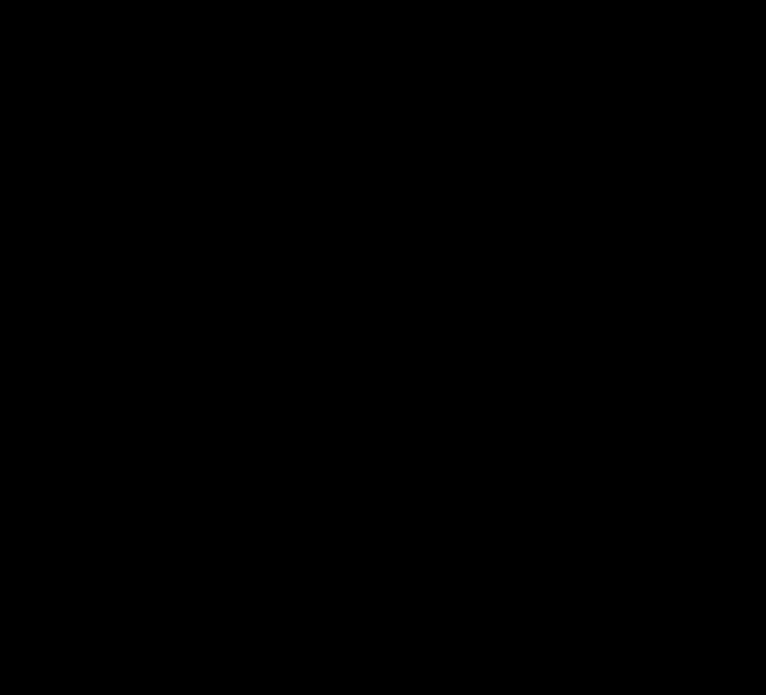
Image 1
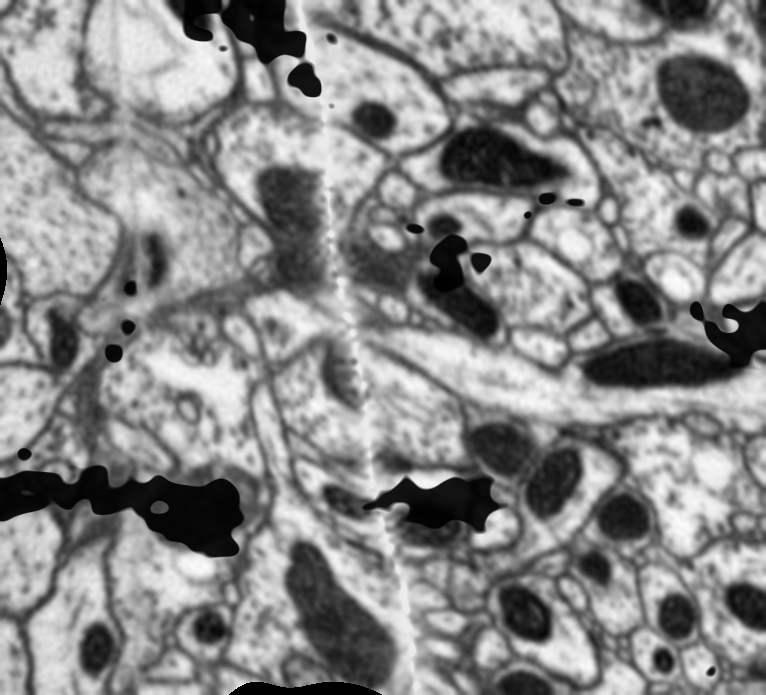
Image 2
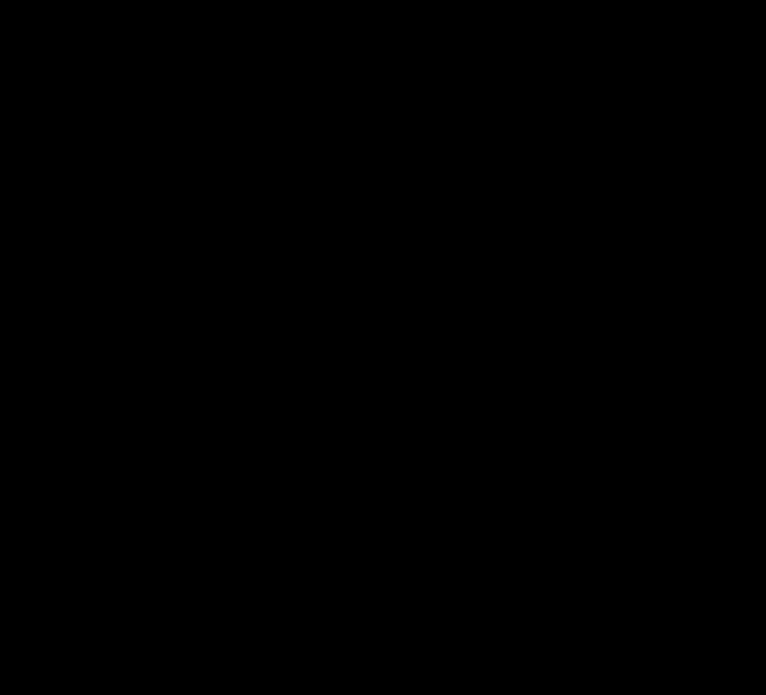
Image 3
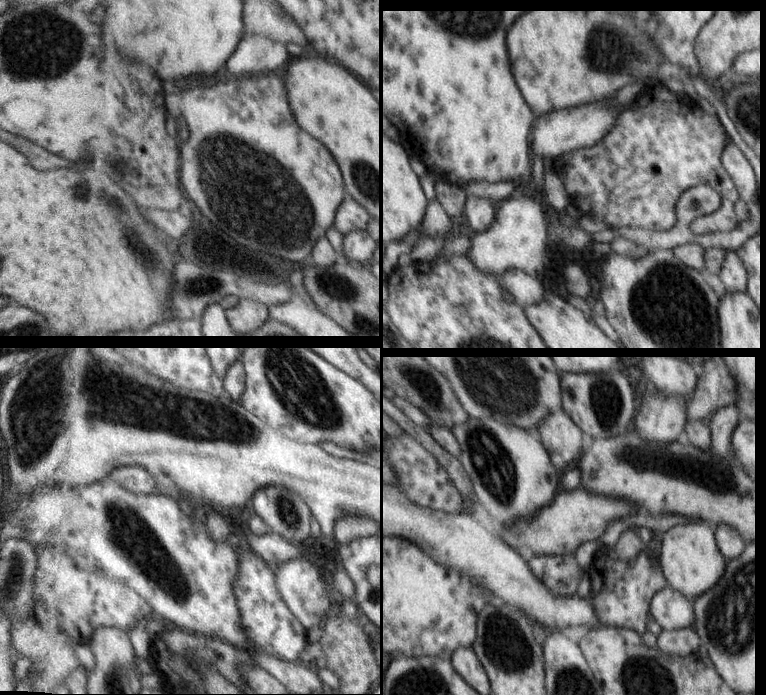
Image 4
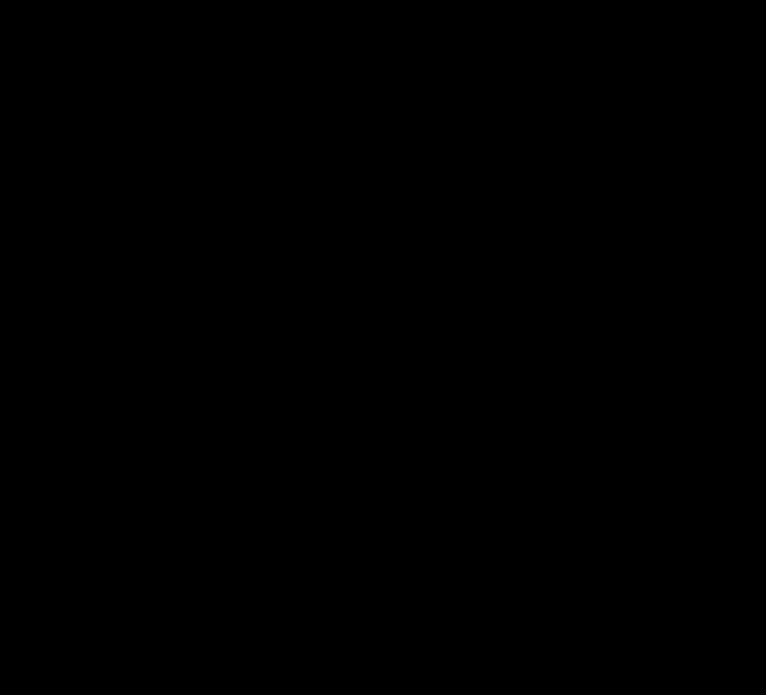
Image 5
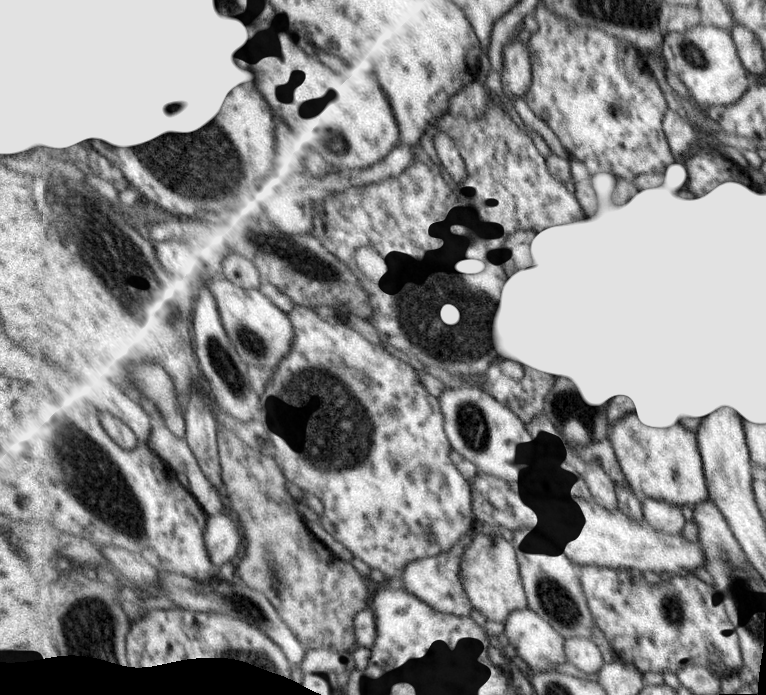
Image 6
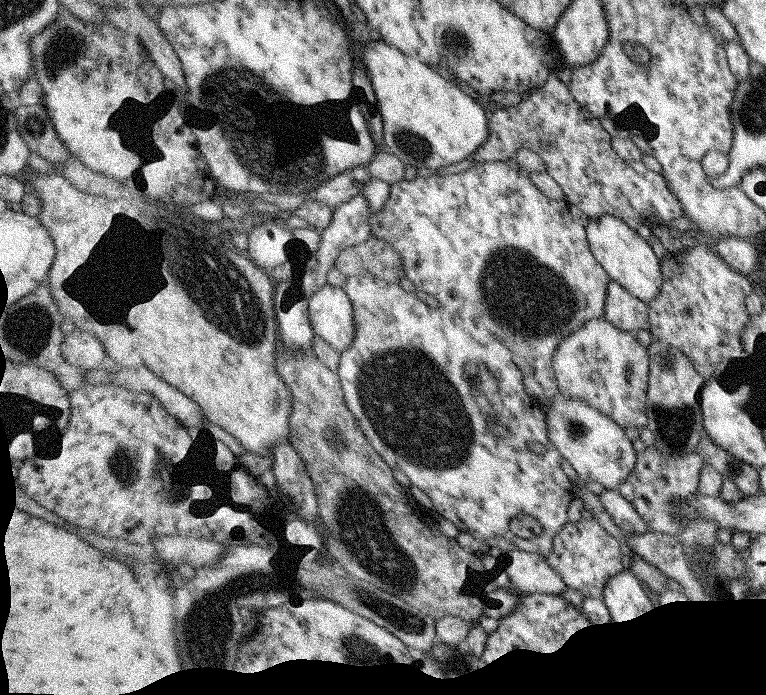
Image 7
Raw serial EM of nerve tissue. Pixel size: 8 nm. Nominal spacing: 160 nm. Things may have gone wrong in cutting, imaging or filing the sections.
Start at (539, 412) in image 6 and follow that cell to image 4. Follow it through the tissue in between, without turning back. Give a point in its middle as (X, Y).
(563, 437)

